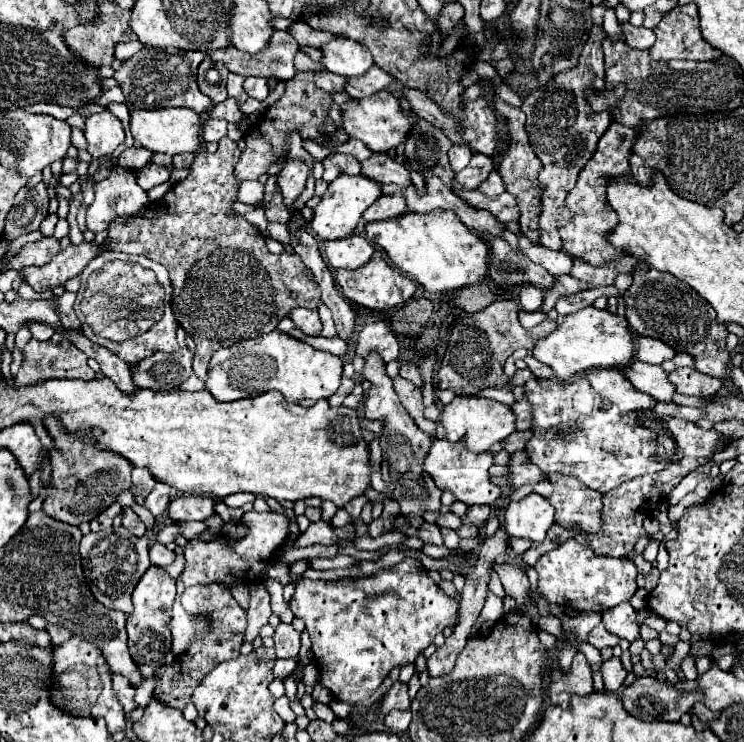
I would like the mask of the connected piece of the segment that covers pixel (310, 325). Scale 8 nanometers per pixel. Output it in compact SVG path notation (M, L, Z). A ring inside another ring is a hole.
M295 308L289 318L295 322L295 326L307 334L307 336L319 336L321 334L321 320L317 316L317 310L307 310L307 308Z

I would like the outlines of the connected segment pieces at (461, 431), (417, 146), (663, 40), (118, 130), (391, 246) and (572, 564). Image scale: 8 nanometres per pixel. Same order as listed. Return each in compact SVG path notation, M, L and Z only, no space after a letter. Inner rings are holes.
M469 394L455 396L449 404L445 404L441 410L439 422L445 428L447 440L451 442L463 440L463 444L471 452L485 452L493 444L501 442L511 432L515 432L515 416L507 404L501 404L491 398L483 398L483 396L469 396Z
M417 120L411 128L411 136L405 140L405 156L411 168L421 176L439 176L445 184L451 184L455 172L449 166L447 152L453 142L445 132L427 120Z
M695 4L667 12L655 26L655 36L657 42L649 50L655 60L715 60L723 54L703 40Z
M107 110L99 114L91 114L85 120L83 136L87 140L87 152L93 156L93 160L113 154L113 150L125 140L121 120L117 120Z
M405 212L385 222L365 224L365 234L387 252L395 268L429 292L447 292L467 284L479 284L487 276L487 244L457 220L453 212Z
M575 538L543 554L535 562L535 570L539 576L537 590L545 600L579 612L605 612L621 602L629 602L638 589L635 582L637 568L631 560L597 556L589 546L579 544Z

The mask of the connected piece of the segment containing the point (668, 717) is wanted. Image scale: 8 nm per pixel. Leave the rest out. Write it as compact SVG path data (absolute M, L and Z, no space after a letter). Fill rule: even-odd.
M651 676L637 678L621 692L623 708L639 720L677 722L695 702L703 701L699 691L681 692L671 684L659 684Z

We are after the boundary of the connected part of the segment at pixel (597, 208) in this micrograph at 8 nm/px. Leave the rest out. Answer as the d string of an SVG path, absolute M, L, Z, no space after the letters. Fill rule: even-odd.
M611 122L611 126L607 128L607 132L601 136L601 140L597 144L593 158L579 172L577 184L567 194L567 200L565 200L573 218L569 220L569 224L565 224L559 230L561 240L563 240L563 248L571 256L581 258L593 266L603 266L621 254L621 250L617 250L613 244L609 244L605 240L605 234L609 230L613 230L617 224L617 214L611 210L611 206L603 198L605 198L605 188L607 188L607 176L623 176L623 174L631 172L629 156L631 156L631 146L635 142L635 134L637 132L633 128Z

